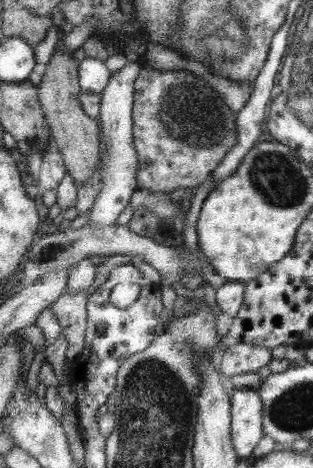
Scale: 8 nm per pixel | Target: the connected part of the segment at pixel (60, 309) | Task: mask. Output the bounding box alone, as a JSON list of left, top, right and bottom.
[49,289,90,363]

